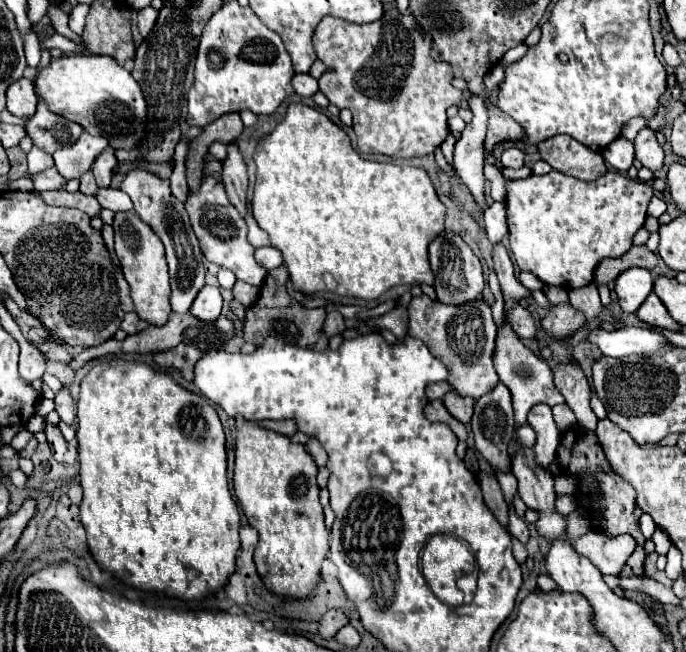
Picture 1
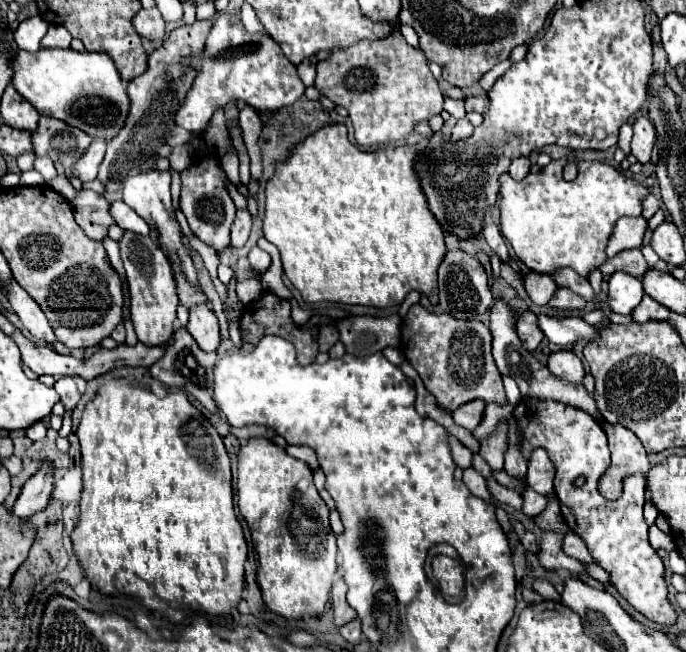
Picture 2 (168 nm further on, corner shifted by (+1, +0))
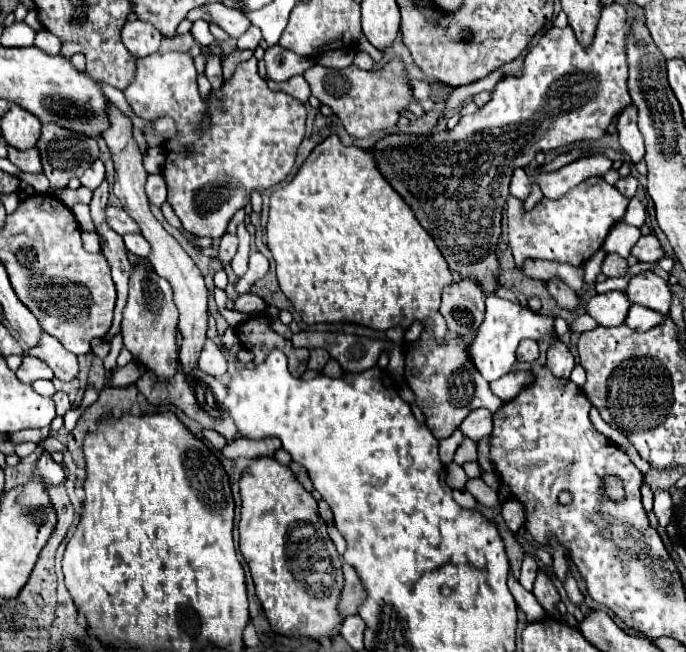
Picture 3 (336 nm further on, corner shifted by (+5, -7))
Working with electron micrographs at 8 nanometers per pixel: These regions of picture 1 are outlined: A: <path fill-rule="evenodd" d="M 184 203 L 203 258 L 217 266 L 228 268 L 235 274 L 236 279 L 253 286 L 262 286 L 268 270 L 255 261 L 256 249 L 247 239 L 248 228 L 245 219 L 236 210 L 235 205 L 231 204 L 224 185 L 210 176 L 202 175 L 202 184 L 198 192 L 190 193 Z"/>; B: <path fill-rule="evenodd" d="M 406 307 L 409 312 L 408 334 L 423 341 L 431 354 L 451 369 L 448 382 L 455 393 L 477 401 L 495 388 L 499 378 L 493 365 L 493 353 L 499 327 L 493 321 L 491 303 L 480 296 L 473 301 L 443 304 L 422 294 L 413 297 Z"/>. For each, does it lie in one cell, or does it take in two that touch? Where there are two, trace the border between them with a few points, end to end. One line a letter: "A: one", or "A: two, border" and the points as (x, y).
A: one
B: one

